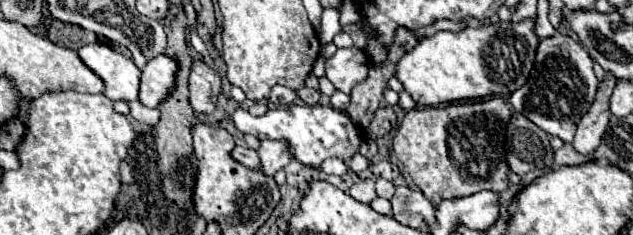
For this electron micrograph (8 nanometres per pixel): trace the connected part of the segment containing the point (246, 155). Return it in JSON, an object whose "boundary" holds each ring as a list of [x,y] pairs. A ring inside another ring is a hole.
{"boundary":[[[236,146],[236,148],[232,150],[232,156],[234,156],[238,162],[242,162],[244,166],[248,166],[248,168],[258,168],[258,152],[252,150],[252,148]]]}

